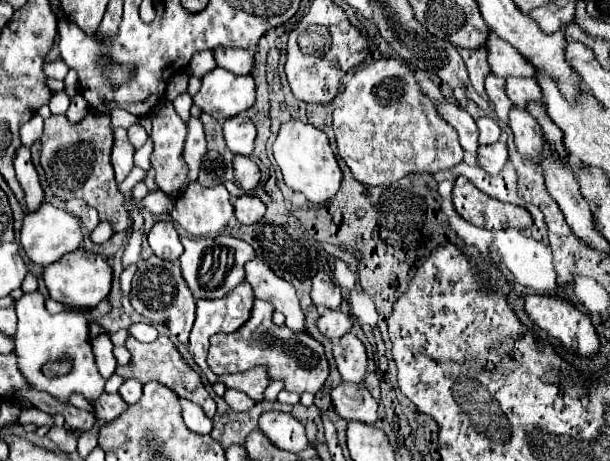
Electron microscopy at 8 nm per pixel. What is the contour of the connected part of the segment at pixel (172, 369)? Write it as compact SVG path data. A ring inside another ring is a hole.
M132 335L126 339L126 349L132 353L132 363L126 367L116 367L116 375L124 377L124 379L138 379L140 383L148 383L148 381L158 381L170 389L174 389L180 397L186 397L188 401L196 403L202 407L202 411L206 413L206 417L214 417L216 413L216 403L214 399L208 395L208 391L204 389L200 375L186 365L186 361L182 359L182 355L178 353L176 345L168 339L168 337L158 337L154 343L140 343L136 341Z

